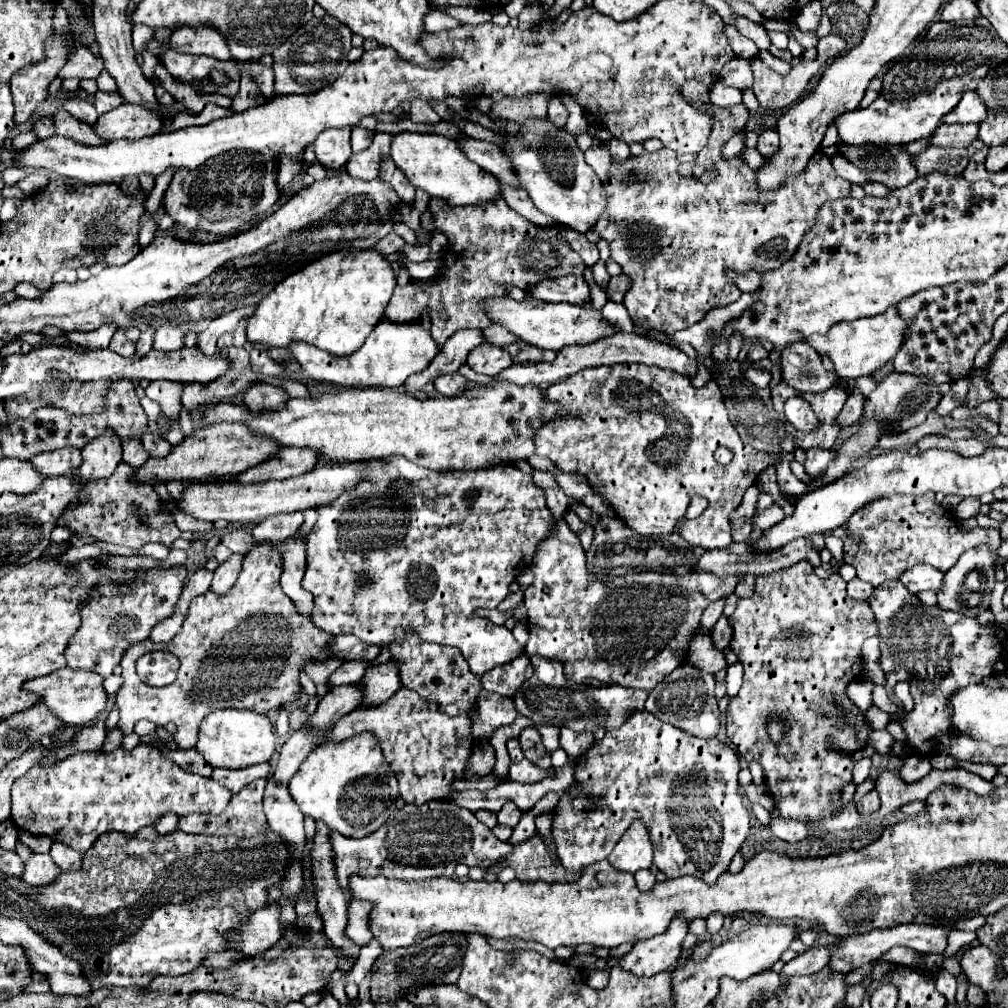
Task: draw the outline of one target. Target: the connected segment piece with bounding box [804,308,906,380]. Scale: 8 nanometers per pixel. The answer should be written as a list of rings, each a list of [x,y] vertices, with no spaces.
[[[890,308],[884,314],[876,314],[870,318],[838,322],[826,334],[812,334],[804,338],[804,342],[808,342],[820,356],[828,356],[834,362],[836,374],[842,380],[854,380],[860,376],[870,376],[874,370],[882,368],[888,360],[892,360],[900,350],[904,330],[906,322],[896,314],[896,308]]]

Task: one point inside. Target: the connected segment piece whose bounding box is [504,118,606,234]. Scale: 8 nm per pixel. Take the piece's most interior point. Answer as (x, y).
(552, 170)

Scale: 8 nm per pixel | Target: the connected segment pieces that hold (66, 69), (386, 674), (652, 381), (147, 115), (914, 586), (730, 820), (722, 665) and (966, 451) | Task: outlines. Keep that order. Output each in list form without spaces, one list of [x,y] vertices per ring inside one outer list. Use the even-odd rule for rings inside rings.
[[[71,46],[66,64],[58,72],[60,80],[70,80],[70,78],[96,78],[102,72],[102,62],[100,56],[92,54],[84,47]]]
[[[394,662],[370,666],[362,680],[358,682],[358,688],[362,692],[362,704],[360,706],[378,706],[380,702],[388,700],[398,688],[400,688],[400,676]]]
[[[612,364],[612,366],[596,366],[596,368],[584,368],[580,372],[576,372],[574,376],[568,376],[564,378],[562,382],[556,382],[556,384],[550,384],[544,392],[544,398],[546,402],[550,404],[558,404],[566,416],[560,416],[560,418],[552,418],[548,422],[544,422],[544,426],[540,426],[536,432],[534,432],[534,446],[536,446],[536,454],[538,456],[544,456],[548,460],[554,462],[554,466],[560,470],[560,472],[578,472],[578,474],[584,474],[592,486],[592,490],[596,494],[600,494],[616,512],[616,516],[620,520],[624,520],[624,524],[628,528],[632,528],[634,532],[642,534],[642,536],[654,536],[654,534],[670,534],[670,532],[678,532],[690,546],[702,546],[704,550],[712,550],[712,548],[724,548],[724,546],[730,546],[732,544],[732,526],[730,526],[730,514],[740,506],[742,502],[742,496],[746,492],[748,486],[752,486],[758,478],[758,474],[768,468],[772,464],[772,460],[768,458],[768,454],[764,452],[758,452],[754,450],[752,446],[744,444],[738,436],[738,432],[734,430],[730,418],[728,418],[728,412],[724,408],[724,402],[722,402],[722,392],[718,388],[716,382],[708,382],[706,386],[702,388],[696,388],[690,380],[688,374],[680,374],[680,372],[674,372],[674,370],[666,370],[666,368],[658,368],[658,366],[648,366],[648,364]],[[718,446],[726,446],[734,452],[734,458],[730,464],[722,466],[714,460],[714,452]],[[694,496],[702,496],[708,500],[708,508],[694,520],[688,520],[686,518],[686,508],[690,504],[690,500]]]
[[[124,102],[118,108],[102,114],[94,126],[94,130],[106,142],[120,140],[120,138],[146,138],[154,136],[162,128],[162,116],[156,110],[150,110],[142,104]]]
[[[916,564],[914,568],[906,570],[900,578],[900,582],[912,592],[922,592],[922,590],[940,590],[942,582],[944,582],[944,574],[932,566],[924,566],[924,564]]]
[[[632,710],[626,722],[620,728],[606,732],[602,740],[594,742],[594,746],[574,762],[574,768],[576,782],[586,784],[586,788],[574,798],[570,794],[564,794],[556,806],[554,818],[558,858],[568,870],[580,870],[596,860],[604,860],[636,818],[644,820],[644,824],[648,826],[654,846],[654,864],[660,872],[666,874],[666,878],[678,878],[698,872],[720,876],[726,872],[732,856],[748,838],[750,812],[746,810],[738,794],[740,760],[736,750],[732,750],[718,738],[702,740],[660,722],[646,710]],[[598,796],[602,796],[602,802],[596,802],[590,808],[588,798]]]
[[[697,628],[688,648],[688,662],[704,672],[716,674],[728,668],[728,662],[720,650],[714,650],[710,631]]]
[[[972,438],[972,440],[956,440],[956,442],[950,442],[950,448],[956,450],[958,454],[962,454],[962,456],[976,456],[976,454],[982,454],[986,450],[986,444],[982,444],[980,440]]]

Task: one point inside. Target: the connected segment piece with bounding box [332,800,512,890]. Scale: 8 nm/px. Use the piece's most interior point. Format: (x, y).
(418, 842)

